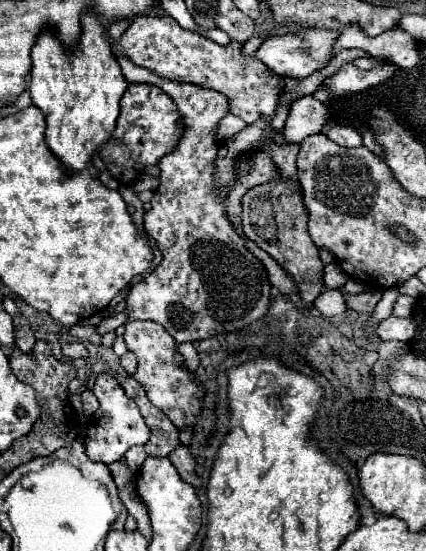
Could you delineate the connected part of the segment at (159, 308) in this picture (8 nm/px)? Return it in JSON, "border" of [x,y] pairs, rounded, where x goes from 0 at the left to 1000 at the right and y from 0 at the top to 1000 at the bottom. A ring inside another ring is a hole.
{"border":[[[279,105],[289,138],[298,149],[345,149],[364,152],[387,163],[415,189],[415,196],[430,207],[430,218],[439,225],[439,236],[430,240],[425,258],[415,261],[415,272],[406,279],[392,279],[378,290],[378,334],[354,363],[354,381],[340,388],[340,417],[369,436],[369,450],[383,461],[378,479],[345,497],[326,515],[308,519],[298,537],[298,570],[303,581],[359,581],[378,588],[411,621],[467,621],[477,613],[495,613],[523,603],[552,603],[570,592],[608,581],[622,574],[636,552],[636,515],[627,508],[627,490],[613,479],[608,468],[599,468],[585,450],[575,446],[575,436],[556,425],[552,410],[533,396],[528,381],[528,356],[519,352],[519,341],[509,334],[509,229],[519,214],[538,207],[538,181],[528,171],[491,160],[472,160],[462,152],[425,152],[406,145],[378,145],[359,131],[340,123],[312,120],[298,105]]]}

